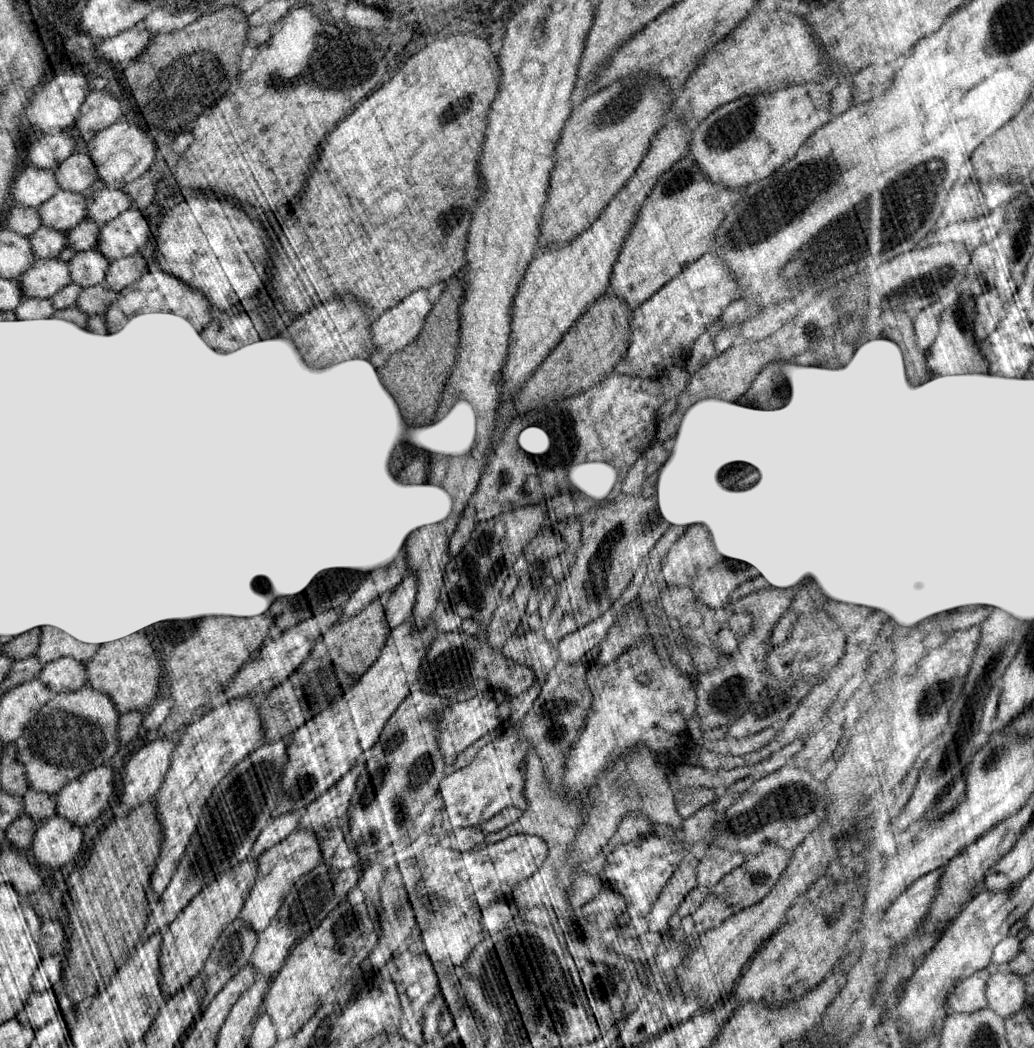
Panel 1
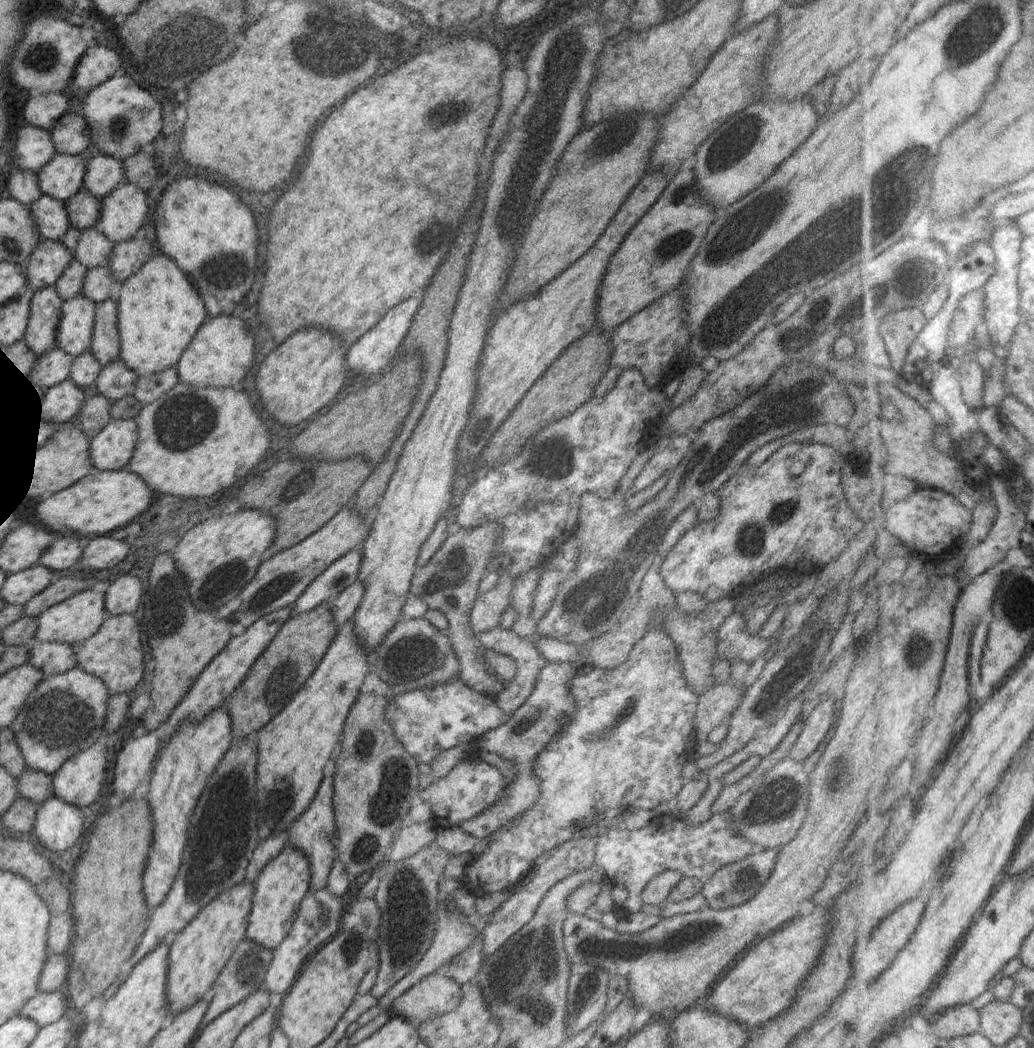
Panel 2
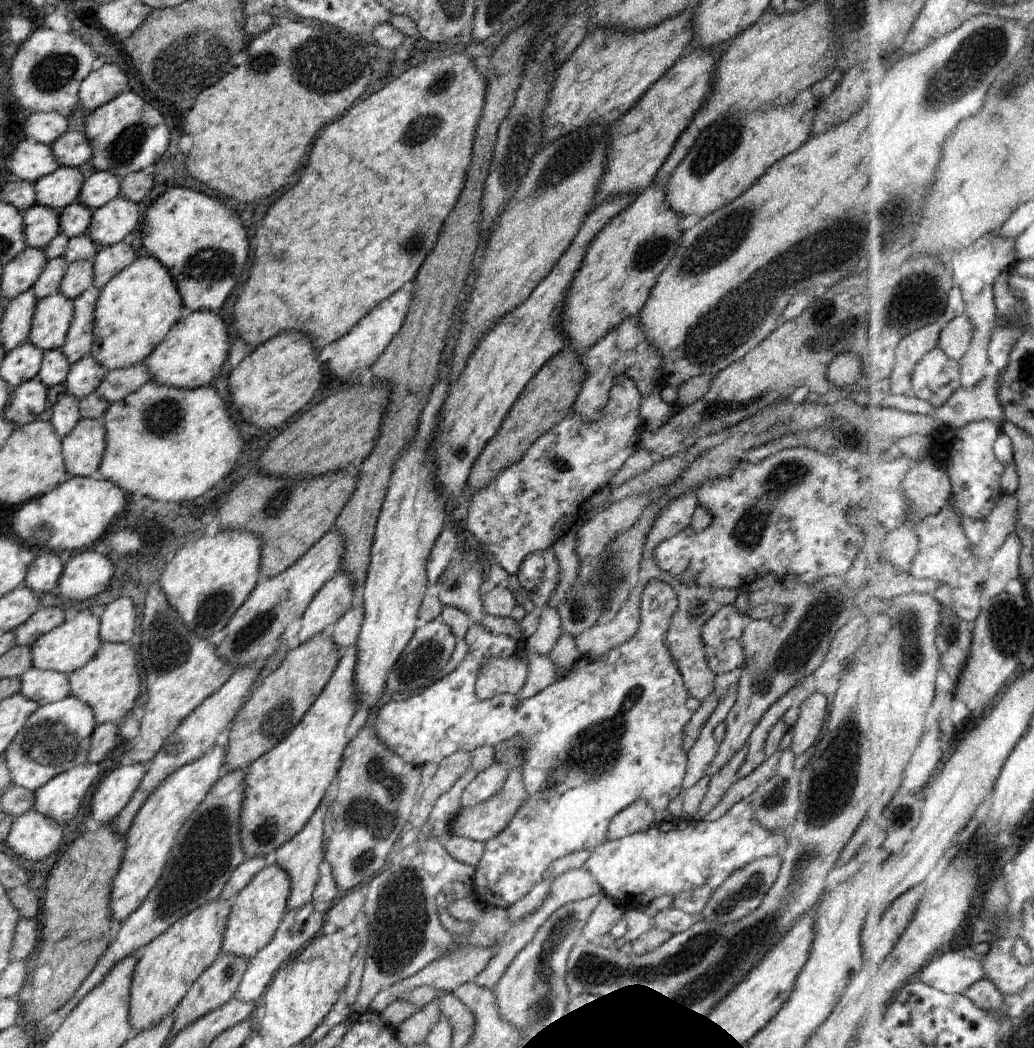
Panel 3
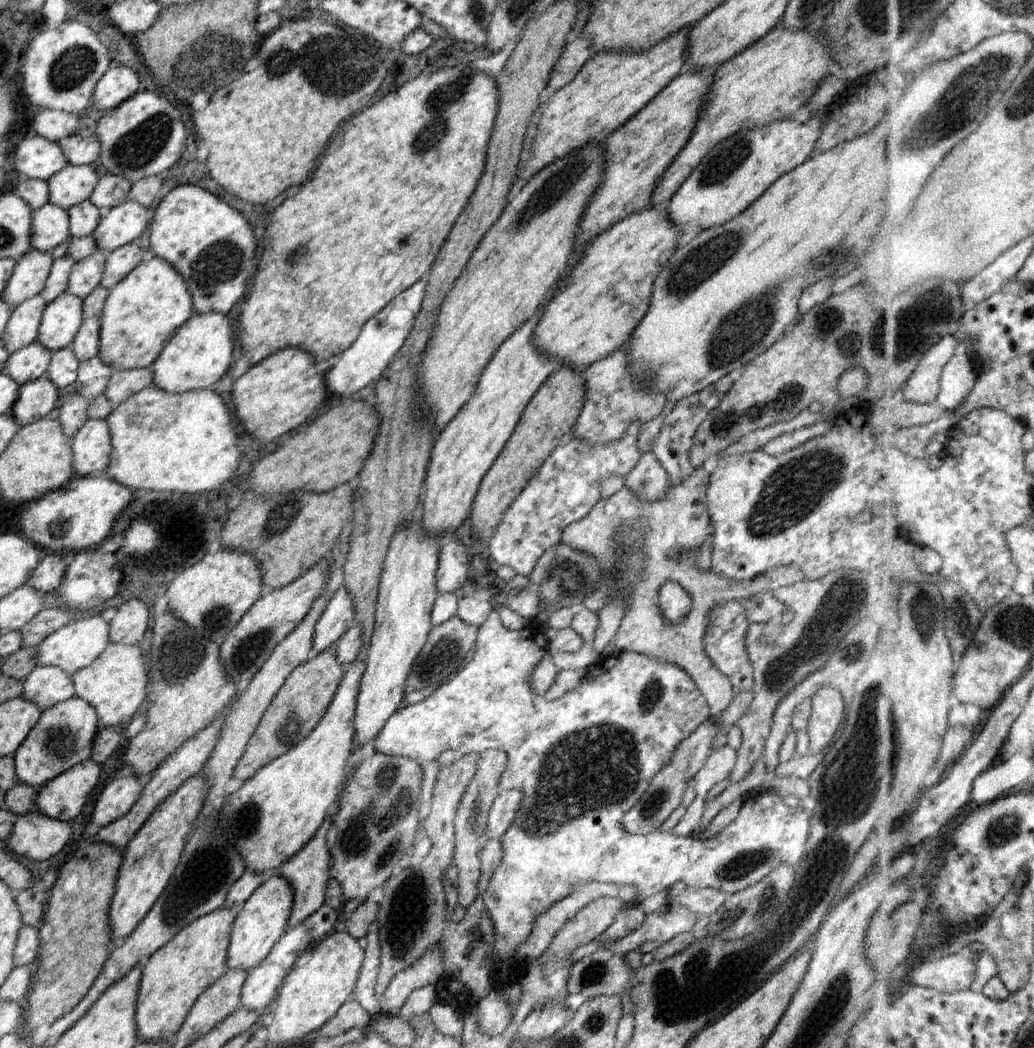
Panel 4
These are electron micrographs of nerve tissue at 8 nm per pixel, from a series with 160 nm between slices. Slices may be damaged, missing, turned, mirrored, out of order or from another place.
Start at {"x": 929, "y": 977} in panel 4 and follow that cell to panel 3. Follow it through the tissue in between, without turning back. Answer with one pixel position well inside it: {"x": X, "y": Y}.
{"x": 952, "y": 973}

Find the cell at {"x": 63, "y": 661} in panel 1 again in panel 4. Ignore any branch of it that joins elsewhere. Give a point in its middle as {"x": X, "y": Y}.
{"x": 45, "y": 687}

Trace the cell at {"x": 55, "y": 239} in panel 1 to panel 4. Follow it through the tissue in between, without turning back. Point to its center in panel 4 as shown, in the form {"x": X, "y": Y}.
{"x": 50, "y": 226}

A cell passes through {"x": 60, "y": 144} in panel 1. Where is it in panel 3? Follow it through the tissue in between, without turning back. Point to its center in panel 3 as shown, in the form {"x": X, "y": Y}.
{"x": 46, "y": 128}

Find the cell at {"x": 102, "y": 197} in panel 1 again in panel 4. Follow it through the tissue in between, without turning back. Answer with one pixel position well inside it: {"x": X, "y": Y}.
{"x": 111, "y": 191}

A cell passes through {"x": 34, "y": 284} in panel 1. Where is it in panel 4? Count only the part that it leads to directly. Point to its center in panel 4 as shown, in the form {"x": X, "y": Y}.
{"x": 32, "y": 269}

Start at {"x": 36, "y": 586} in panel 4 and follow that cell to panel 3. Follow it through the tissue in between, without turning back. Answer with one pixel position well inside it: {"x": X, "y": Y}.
{"x": 43, "y": 575}

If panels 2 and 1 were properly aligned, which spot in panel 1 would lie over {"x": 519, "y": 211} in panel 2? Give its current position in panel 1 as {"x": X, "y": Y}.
{"x": 506, "y": 208}

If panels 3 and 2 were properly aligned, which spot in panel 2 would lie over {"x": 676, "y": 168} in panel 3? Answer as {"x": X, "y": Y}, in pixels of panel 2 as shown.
{"x": 691, "y": 173}

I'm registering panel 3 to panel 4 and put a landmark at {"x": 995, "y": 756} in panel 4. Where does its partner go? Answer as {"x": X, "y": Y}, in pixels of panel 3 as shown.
{"x": 982, "y": 752}

